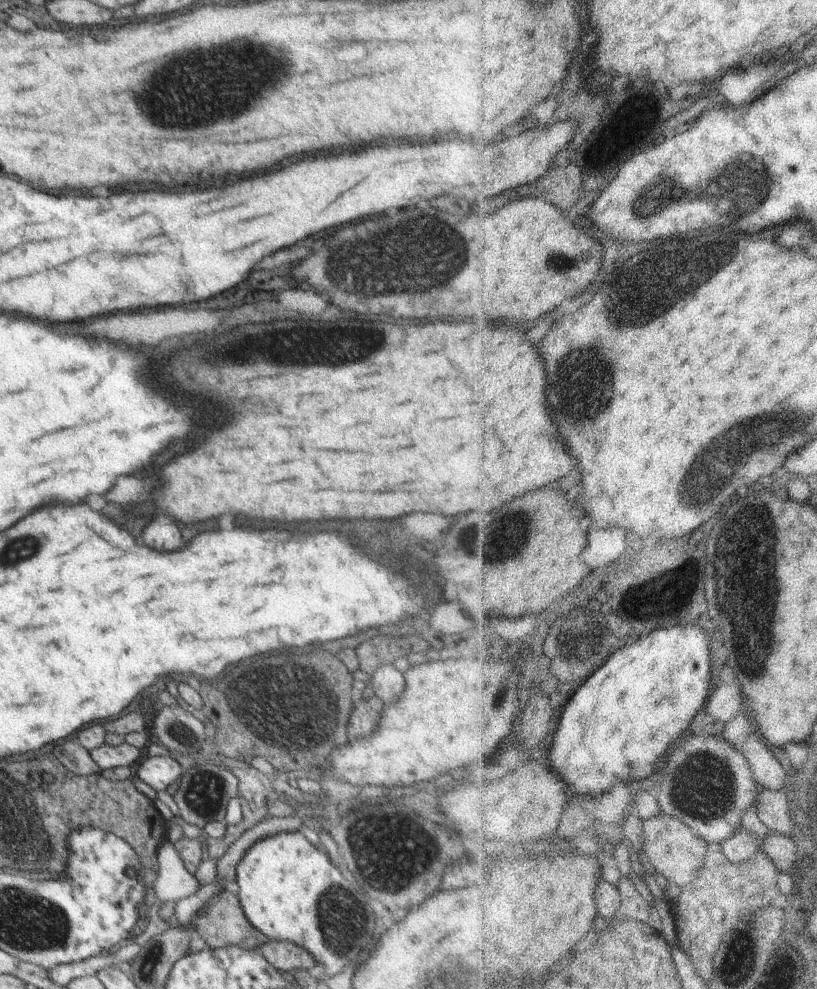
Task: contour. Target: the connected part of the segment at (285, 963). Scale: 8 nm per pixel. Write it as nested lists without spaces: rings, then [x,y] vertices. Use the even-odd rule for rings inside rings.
[[[270,939],[257,950],[278,971],[312,968],[316,964],[314,956],[294,942]]]

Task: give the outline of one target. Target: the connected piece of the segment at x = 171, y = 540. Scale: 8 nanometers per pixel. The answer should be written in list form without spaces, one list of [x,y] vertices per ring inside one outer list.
[[[170,518],[152,520],[148,528],[144,530],[144,544],[158,552],[170,552],[170,550],[184,548],[180,530]]]

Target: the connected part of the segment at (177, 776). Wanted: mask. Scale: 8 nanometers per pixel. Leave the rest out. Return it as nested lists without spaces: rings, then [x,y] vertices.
[[[149,756],[138,768],[138,778],[158,793],[182,778],[184,770],[170,756]]]

